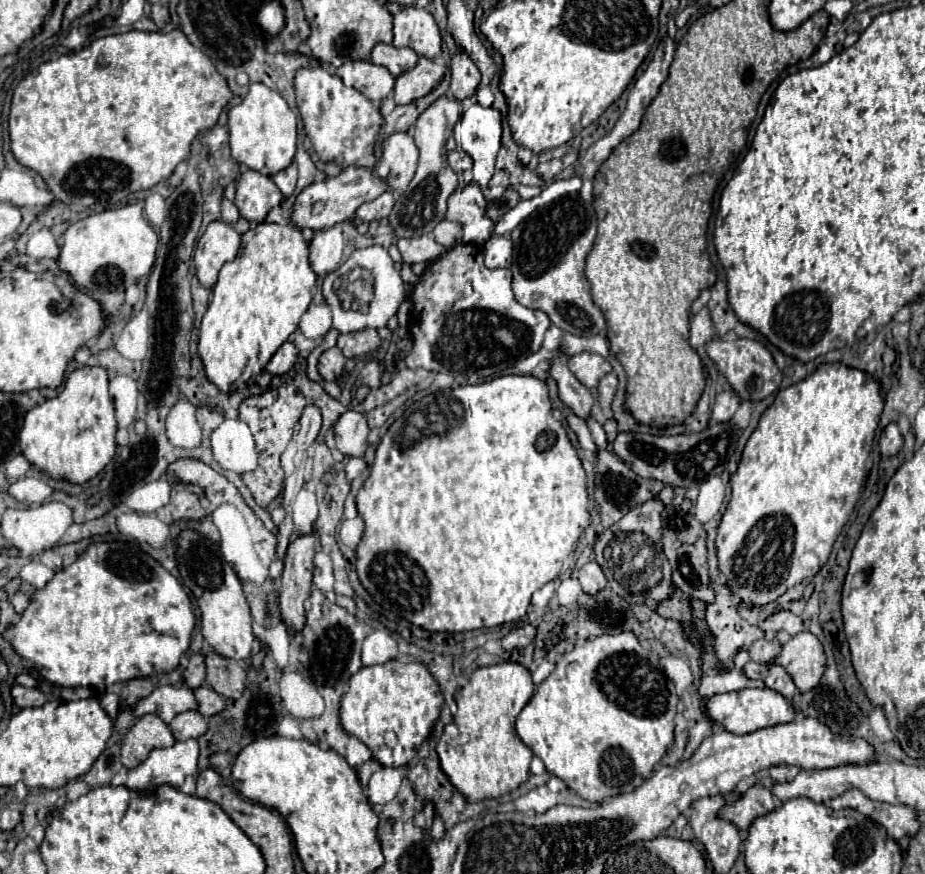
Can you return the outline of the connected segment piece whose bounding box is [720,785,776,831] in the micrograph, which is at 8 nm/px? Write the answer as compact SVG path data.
M754 785L746 793L742 793L742 797L734 805L724 807L720 811L720 815L724 819L730 819L732 823L736 823L740 831L748 831L750 823L754 823L756 817L768 815L774 809L776 809L776 805L774 805L772 793L762 785Z

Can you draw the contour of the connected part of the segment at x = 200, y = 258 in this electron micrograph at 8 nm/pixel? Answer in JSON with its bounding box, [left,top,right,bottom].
[194,221,240,287]

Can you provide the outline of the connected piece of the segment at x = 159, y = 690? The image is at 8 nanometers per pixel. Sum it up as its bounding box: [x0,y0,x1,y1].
[134,685,198,725]

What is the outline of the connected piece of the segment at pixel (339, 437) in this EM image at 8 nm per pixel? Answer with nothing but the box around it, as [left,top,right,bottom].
[334,411,368,457]

